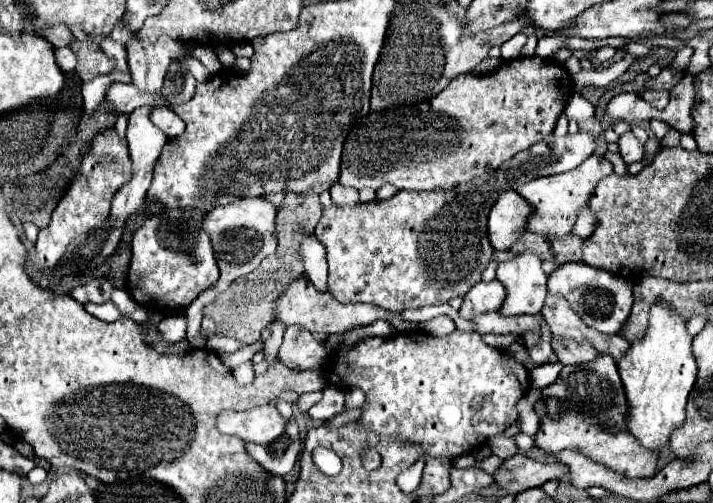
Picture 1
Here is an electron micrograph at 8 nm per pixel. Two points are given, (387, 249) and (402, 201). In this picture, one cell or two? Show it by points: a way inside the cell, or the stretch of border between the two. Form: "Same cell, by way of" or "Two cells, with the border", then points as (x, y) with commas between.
Same cell, by way of (398, 226)

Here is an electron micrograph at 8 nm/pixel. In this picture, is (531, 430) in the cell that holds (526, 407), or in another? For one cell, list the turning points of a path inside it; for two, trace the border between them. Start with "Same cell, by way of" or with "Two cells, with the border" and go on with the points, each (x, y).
Same cell, by way of (528, 419)

